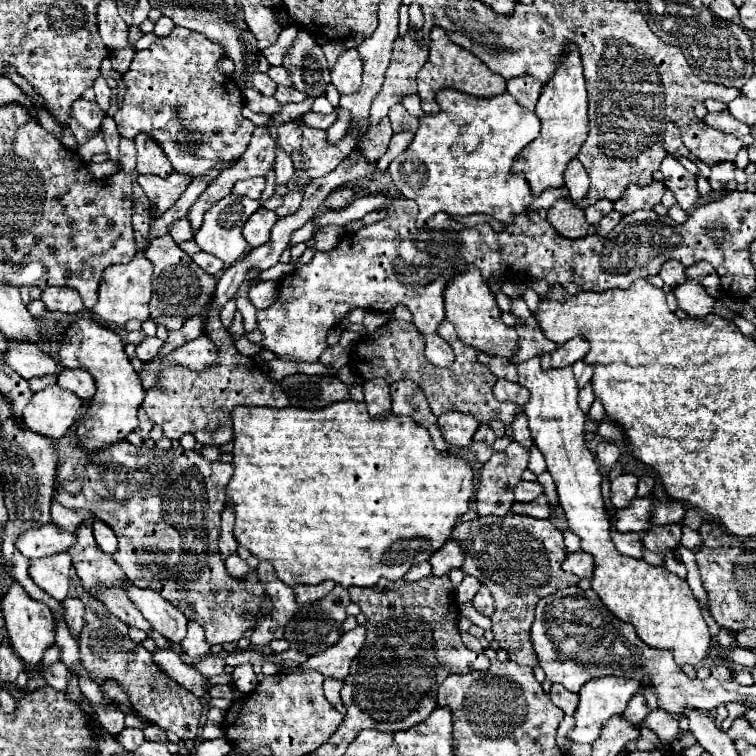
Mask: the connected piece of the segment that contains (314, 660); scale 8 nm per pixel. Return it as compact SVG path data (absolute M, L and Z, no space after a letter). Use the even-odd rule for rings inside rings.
M356 626L354 630L344 632L342 638L334 646L324 650L324 654L316 654L316 656L308 658L304 666L320 672L324 676L342 680L348 676L348 668L350 668L352 660L358 656L358 652L362 650L364 642L366 642L366 628Z

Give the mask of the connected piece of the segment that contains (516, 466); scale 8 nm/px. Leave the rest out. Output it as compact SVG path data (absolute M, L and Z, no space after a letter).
M512 440L506 450L492 454L492 458L482 466L476 496L474 496L476 510L480 516L488 516L488 514L504 516L510 512L510 506L514 504L514 486L522 480L522 472L526 470L528 460L530 460L530 450L516 440Z

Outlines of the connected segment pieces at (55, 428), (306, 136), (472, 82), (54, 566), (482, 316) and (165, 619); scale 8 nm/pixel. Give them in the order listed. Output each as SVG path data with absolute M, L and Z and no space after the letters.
M54 384L32 396L22 412L22 418L32 432L56 440L62 438L78 420L80 406L82 400L76 398L76 394Z
M300 122L300 130L302 130L302 146L304 146L304 154L308 160L306 172L310 178L318 178L326 174L326 168L336 168L340 164L340 158L344 158L344 154L348 154L348 150L352 150L352 142L348 142L348 138L342 138L338 144L326 144L326 132L306 126L304 122Z
M434 26L430 32L430 58L426 66L418 72L418 96L422 98L422 110L426 114L436 114L436 110L440 110L436 102L436 92L442 88L456 88L460 92L486 98L486 96L504 94L506 80L494 74L488 66L484 66L484 62L480 62L474 54L456 46L440 26Z
M68 552L36 558L30 562L30 578L58 602L62 602L68 594L70 574L72 574L72 558Z
M468 270L460 274L460 278L454 278L448 284L448 292L444 292L444 302L446 302L446 320L450 320L458 332L458 338L474 346L478 352L490 354L490 356L502 356L502 358L512 358L516 354L518 346L518 336L514 326L506 326L502 322L502 312L496 304L494 294L490 292L486 280L476 272Z
M134 584L128 586L126 594L144 614L144 618L152 624L152 628L156 628L156 632L160 632L164 638L172 642L184 640L188 630L188 618L184 618L184 614L170 606L160 594L156 594L154 590L142 590Z

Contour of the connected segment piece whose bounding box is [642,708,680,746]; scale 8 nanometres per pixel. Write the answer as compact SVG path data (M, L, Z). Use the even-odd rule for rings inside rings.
M662 708L652 710L652 712L642 720L642 724L644 724L646 728L652 728L652 730L658 734L658 738L660 738L660 744L664 744L664 746L670 746L672 740L676 738L676 734L678 734L678 730L680 730L676 718L674 718L670 712L662 710Z

